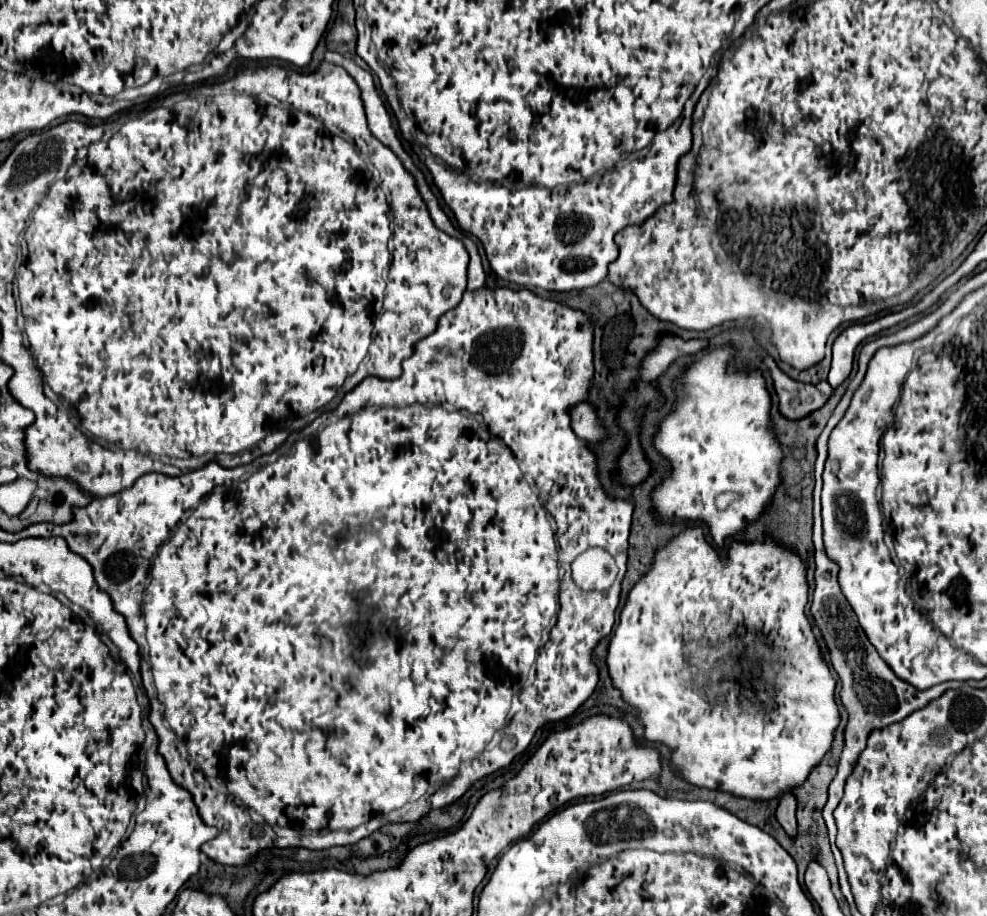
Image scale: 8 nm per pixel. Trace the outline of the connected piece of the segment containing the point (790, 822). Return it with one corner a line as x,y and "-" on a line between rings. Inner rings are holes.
785,792
785,796
779,798
779,806
777,806
777,820
779,824
785,828
785,832
789,836
795,836
797,832
797,820
795,820
795,796
791,792

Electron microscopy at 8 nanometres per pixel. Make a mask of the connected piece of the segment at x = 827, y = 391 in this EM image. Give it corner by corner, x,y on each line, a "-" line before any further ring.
765,358
765,364
771,372
773,388
779,396
779,412
791,420
803,418
813,410
821,408
833,392
833,388
827,382
819,382
813,386
789,378
773,358

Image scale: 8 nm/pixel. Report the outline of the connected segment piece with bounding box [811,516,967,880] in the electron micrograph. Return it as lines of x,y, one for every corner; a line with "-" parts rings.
821,516
813,518
813,544
815,544
815,590
813,590
813,600
811,600
811,616
819,628
819,632
825,638
825,644
829,648
831,654
831,664
835,668
835,672
839,674
841,680
841,704
847,710
847,726
845,726
845,744
841,750
841,758
839,758
839,766
837,766
837,774
829,786
829,800
823,808
823,820
827,824
829,830
829,840
831,840
831,848
835,854
835,862
839,868
839,880
847,880
845,876
845,868
843,868
843,860
839,854
839,848
835,846
835,820
833,820
833,810
837,808
841,796
843,796
843,786
847,776
851,774
853,764
857,762
857,756
863,752
867,736
871,730
875,728
885,728
893,722
903,720
905,716
909,716
911,712
923,708
927,702
939,698
945,690
951,688
961,688
967,686
967,682
945,682
939,686
933,686
929,690
917,690
911,684
899,680
891,668
881,660
881,656
877,654
875,646
867,640
863,628
857,622
857,616
853,612
853,608
849,606
849,602
845,600
839,584
837,584
837,572
839,566
835,562
831,562
823,550
823,540
821,540

